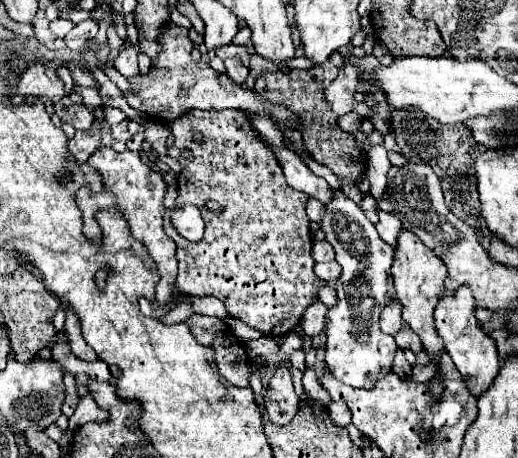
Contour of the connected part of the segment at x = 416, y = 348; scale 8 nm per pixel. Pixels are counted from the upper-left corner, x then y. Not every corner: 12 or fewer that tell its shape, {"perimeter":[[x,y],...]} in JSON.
{"perimeter":[[409,327],[395,333],[399,349],[419,355],[423,351],[419,335]]}

